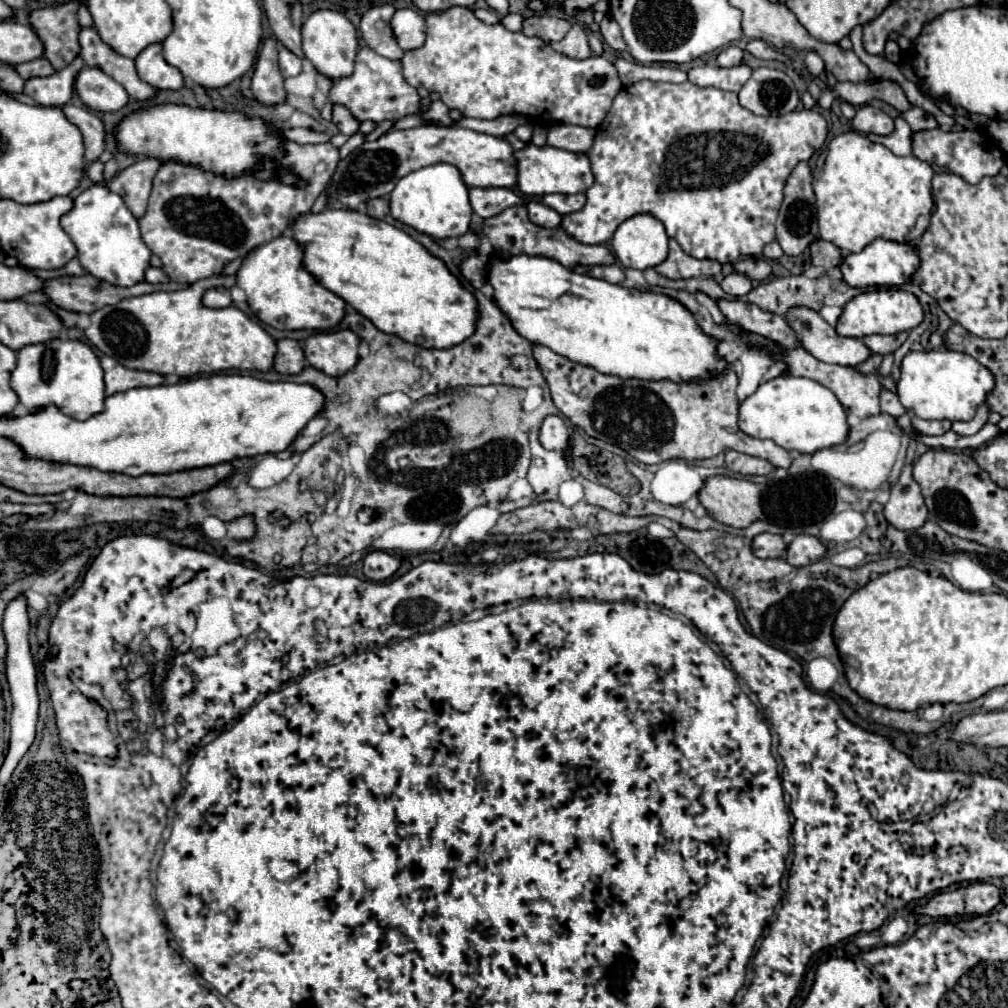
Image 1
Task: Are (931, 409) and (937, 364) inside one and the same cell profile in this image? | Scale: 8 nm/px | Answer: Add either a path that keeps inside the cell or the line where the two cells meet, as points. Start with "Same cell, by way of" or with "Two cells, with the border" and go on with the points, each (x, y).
Same cell, by way of (932, 373)

